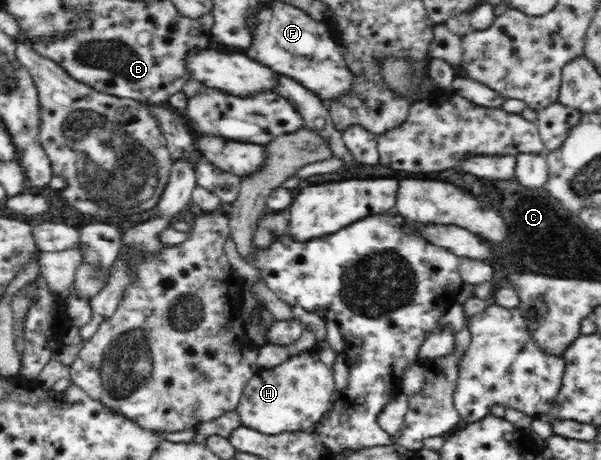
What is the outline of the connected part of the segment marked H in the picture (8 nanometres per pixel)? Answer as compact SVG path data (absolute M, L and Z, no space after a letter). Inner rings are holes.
M315 349L291 356L277 367L259 368L247 382L240 403L235 408L240 416L239 426L265 435L311 431L329 411L336 391L332 368L317 359Z

